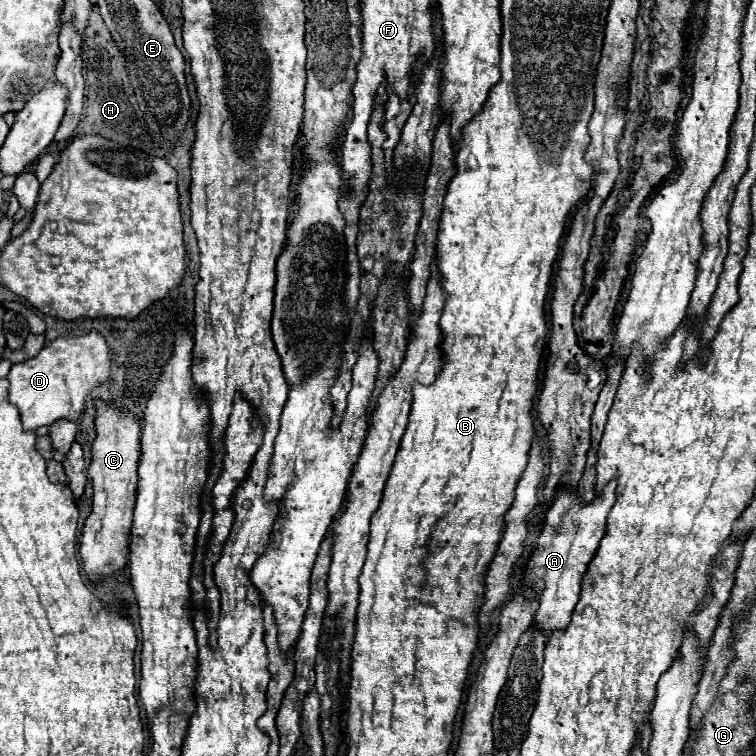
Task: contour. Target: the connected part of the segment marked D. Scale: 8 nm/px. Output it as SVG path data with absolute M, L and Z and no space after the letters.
M98 331L80 337L58 337L46 345L36 357L12 365L8 373L8 401L18 407L24 429L52 425L58 419L76 421L84 411L86 397L94 387L106 383L116 365L114 353Z

